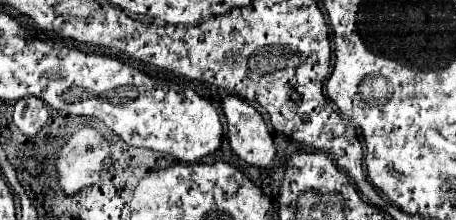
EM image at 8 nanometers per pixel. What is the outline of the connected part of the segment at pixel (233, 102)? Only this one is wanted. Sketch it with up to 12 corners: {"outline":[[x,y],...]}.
{"outline":[[233,95],[223,99],[231,149],[271,169],[277,145],[261,113]]}

